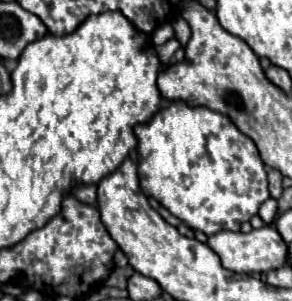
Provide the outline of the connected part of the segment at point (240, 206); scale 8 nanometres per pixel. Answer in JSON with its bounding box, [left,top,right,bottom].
[136,102,270,236]

